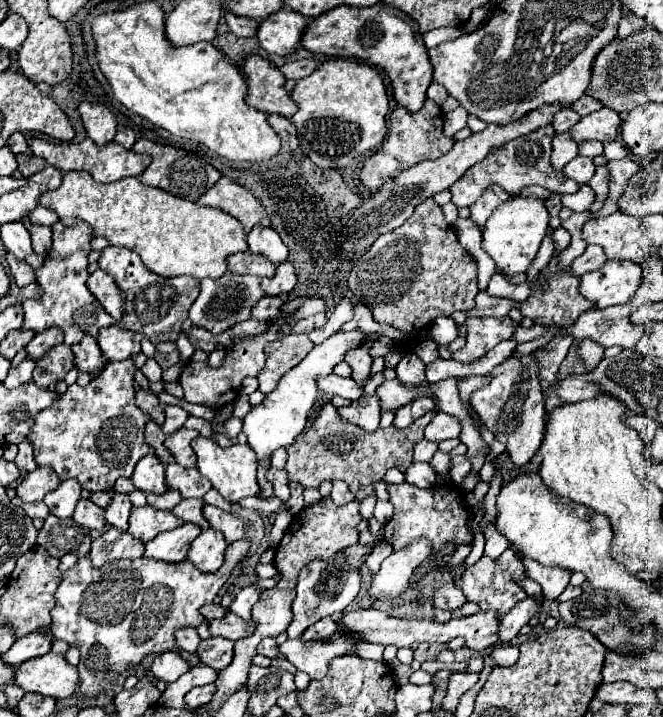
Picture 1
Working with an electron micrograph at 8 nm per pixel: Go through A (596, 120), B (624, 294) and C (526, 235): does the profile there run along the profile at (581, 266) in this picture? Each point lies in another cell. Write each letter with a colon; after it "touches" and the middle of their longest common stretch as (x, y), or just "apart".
A: apart
B: touches (594, 269)
C: apart

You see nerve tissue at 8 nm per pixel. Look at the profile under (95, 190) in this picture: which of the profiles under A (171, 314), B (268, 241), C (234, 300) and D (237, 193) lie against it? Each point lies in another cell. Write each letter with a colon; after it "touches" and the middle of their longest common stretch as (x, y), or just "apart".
A: touches (149, 269)
B: touches (246, 240)
C: touches (214, 278)
D: touches (225, 212)

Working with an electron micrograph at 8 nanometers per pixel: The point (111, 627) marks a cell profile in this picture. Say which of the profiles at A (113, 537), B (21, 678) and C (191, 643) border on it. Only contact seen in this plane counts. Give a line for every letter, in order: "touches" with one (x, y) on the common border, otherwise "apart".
A: touches (110, 560)
B: touches (78, 676)
C: touches (178, 630)

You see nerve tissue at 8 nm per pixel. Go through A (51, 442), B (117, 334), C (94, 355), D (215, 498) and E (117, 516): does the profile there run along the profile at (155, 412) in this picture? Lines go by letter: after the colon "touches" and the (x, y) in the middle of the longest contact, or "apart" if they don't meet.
A: touches (140, 408)
B: apart
C: apart
D: apart
E: apart

